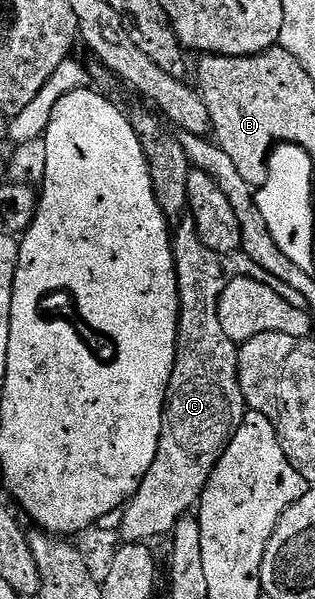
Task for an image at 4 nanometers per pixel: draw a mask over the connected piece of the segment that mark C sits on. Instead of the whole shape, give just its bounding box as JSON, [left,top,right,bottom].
[117,216,272,543]

